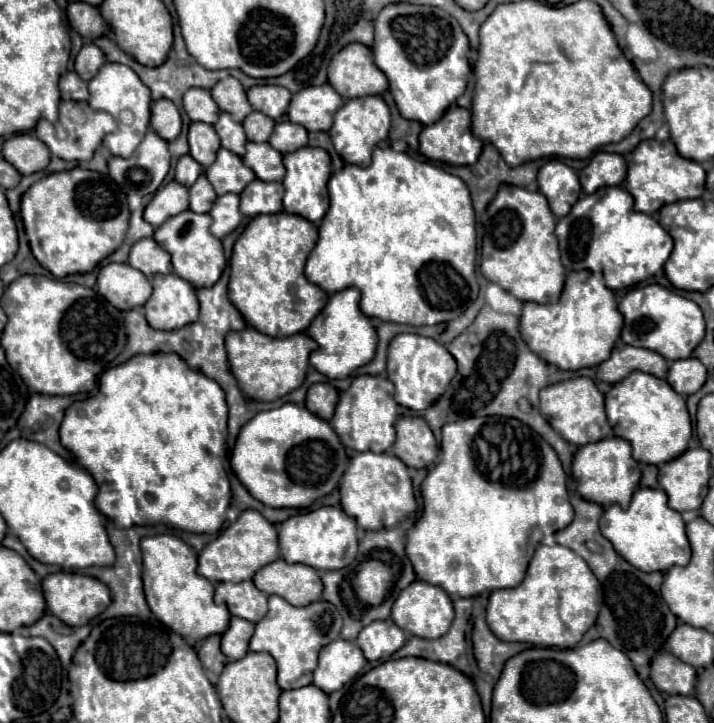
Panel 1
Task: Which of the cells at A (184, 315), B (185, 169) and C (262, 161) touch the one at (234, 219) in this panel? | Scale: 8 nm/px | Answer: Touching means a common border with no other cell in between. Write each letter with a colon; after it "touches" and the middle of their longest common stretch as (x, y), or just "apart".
A: apart
B: apart
C: apart

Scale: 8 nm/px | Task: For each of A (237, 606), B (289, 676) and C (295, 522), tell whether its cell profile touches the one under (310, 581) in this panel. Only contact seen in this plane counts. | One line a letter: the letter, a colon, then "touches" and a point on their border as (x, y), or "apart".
A: touches (259, 589)
B: touches (291, 603)
C: touches (300, 563)

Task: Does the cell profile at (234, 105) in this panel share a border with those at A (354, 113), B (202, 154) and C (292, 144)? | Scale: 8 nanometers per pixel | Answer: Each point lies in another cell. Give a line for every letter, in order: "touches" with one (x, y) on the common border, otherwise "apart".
A: apart
B: apart
C: apart

